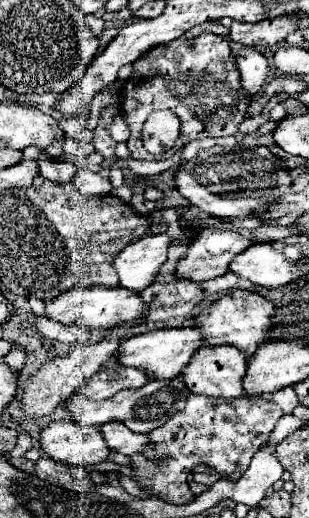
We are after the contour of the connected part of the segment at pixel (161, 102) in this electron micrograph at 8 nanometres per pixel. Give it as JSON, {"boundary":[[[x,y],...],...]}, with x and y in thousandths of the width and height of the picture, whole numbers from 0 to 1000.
{"boundary":[[[650,66],[618,81],[605,69],[586,69],[547,85],[495,93],[430,127],[437,135],[424,151],[392,170],[392,212],[411,212],[405,232],[424,251],[411,282],[437,309],[534,305],[495,301],[456,282],[456,212],[553,212],[579,224],[586,259],[560,293],[618,270],[761,259],[773,236],[786,236],[799,197],[780,178],[767,131],[754,131],[754,97],[728,73],[696,66]]]}

